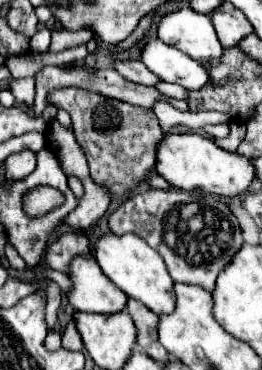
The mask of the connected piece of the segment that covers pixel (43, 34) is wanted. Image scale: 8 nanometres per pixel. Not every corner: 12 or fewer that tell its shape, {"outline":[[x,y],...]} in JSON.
{"outline":[[43,26],[31,40],[31,54],[43,54],[51,30]]}

